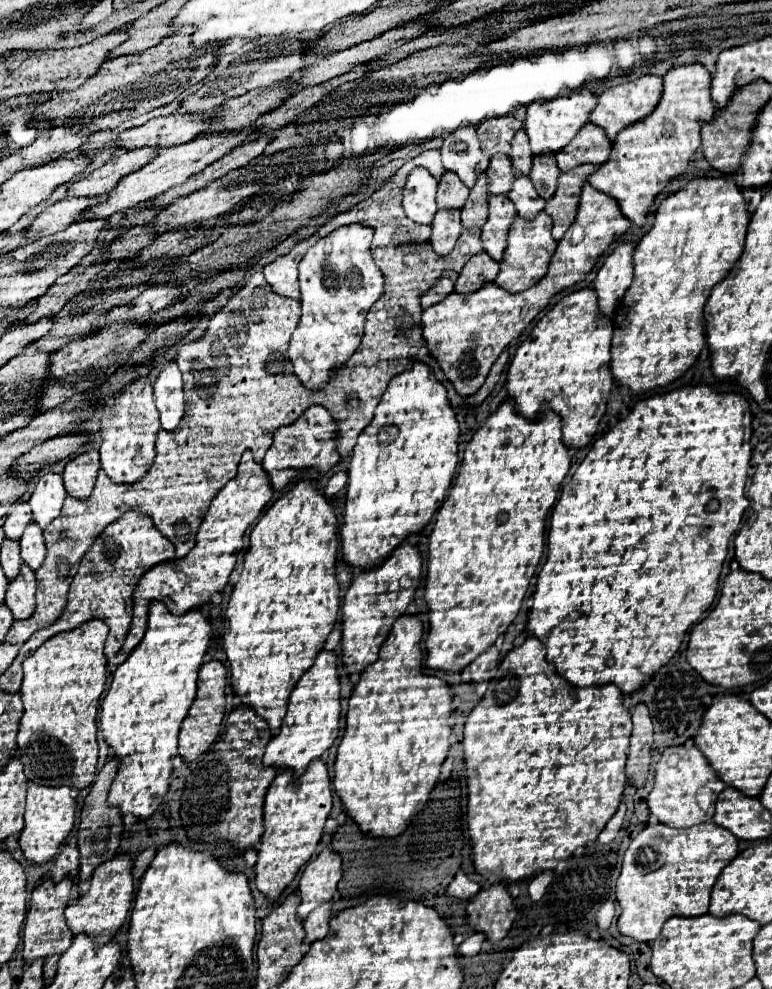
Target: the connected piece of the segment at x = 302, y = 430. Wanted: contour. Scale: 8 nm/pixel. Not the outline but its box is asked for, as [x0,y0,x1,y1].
[262,406,340,490]

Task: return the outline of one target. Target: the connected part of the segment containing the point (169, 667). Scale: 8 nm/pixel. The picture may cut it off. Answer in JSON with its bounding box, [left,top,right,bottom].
[100,602,210,818]

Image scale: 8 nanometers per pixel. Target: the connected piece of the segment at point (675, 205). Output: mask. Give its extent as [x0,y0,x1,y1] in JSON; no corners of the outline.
[610,176,748,396]

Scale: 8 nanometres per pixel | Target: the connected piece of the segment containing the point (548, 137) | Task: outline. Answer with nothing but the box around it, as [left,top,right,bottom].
[524,92,596,156]

